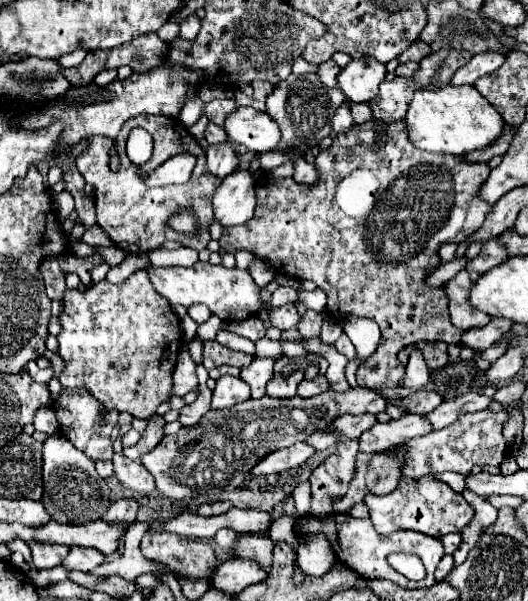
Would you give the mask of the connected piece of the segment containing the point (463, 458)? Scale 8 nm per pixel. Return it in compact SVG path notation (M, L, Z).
M474 412L474 414L462 414L454 424L442 430L434 430L426 436L414 438L398 448L394 448L398 454L406 454L410 458L410 464L406 464L404 476L410 478L422 478L422 476L438 476L446 470L468 474L474 466L500 466L506 452L504 442L504 424L508 420L506 412Z

